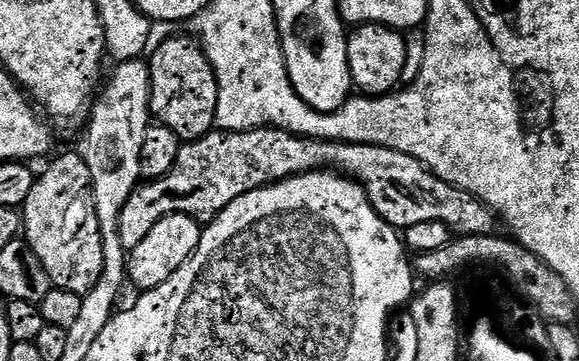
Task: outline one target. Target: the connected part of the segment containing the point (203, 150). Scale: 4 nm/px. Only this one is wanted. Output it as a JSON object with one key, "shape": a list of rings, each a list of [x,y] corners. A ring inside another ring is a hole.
{"shape":[[[273,128],[247,129],[241,133],[213,131],[198,141],[181,144],[180,153],[176,157],[172,170],[156,181],[141,184],[130,195],[126,207],[122,207],[122,215],[118,223],[122,247],[126,251],[138,247],[138,243],[142,243],[146,235],[150,235],[150,227],[154,227],[154,223],[158,223],[171,213],[186,215],[198,222],[207,223],[213,221],[230,203],[234,203],[234,199],[250,191],[274,185],[278,181],[285,181],[287,177],[297,177],[303,173],[317,171],[335,171],[355,181],[364,189],[364,194],[368,196],[368,201],[377,215],[396,231],[414,227],[414,223],[434,223],[435,221],[445,225],[452,234],[462,237],[492,235],[498,229],[496,214],[477,197],[471,197],[466,191],[456,189],[450,183],[438,179],[421,161],[402,151],[377,145],[349,145],[347,141],[310,141],[306,137],[295,137],[292,133],[284,133],[280,129]]]}

